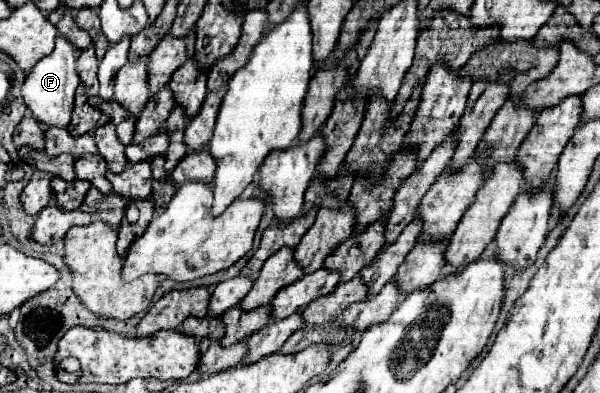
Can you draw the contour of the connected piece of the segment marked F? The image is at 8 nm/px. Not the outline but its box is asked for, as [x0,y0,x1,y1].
[21,35,79,127]

